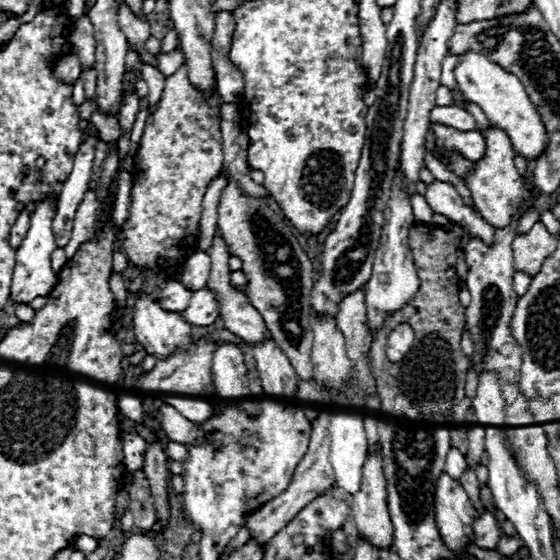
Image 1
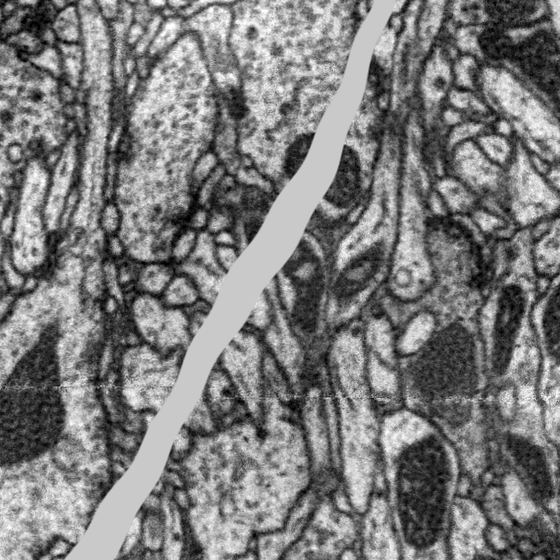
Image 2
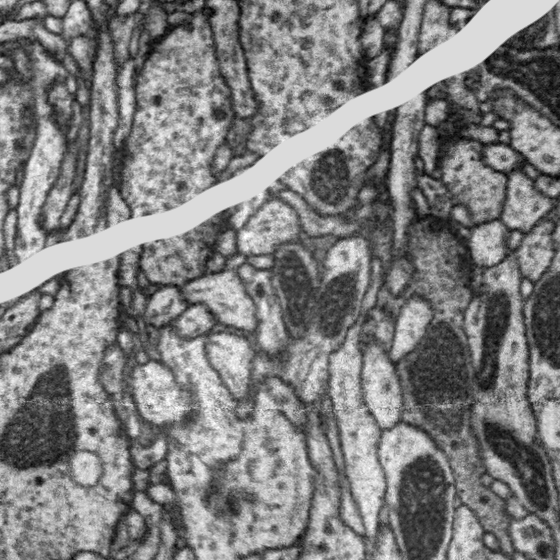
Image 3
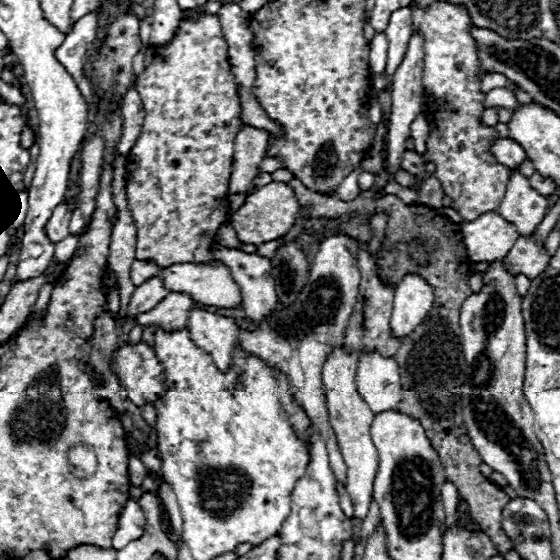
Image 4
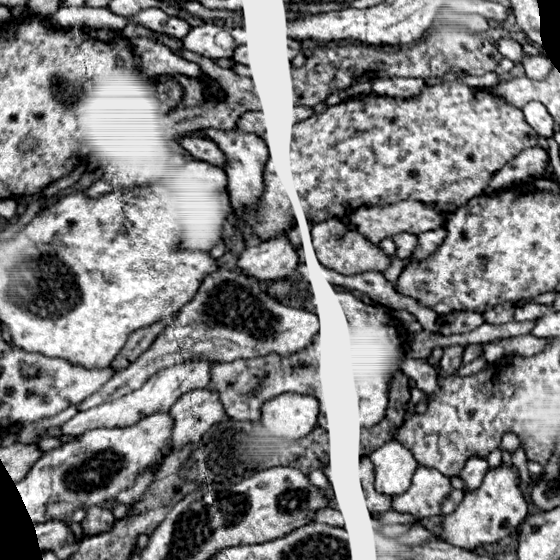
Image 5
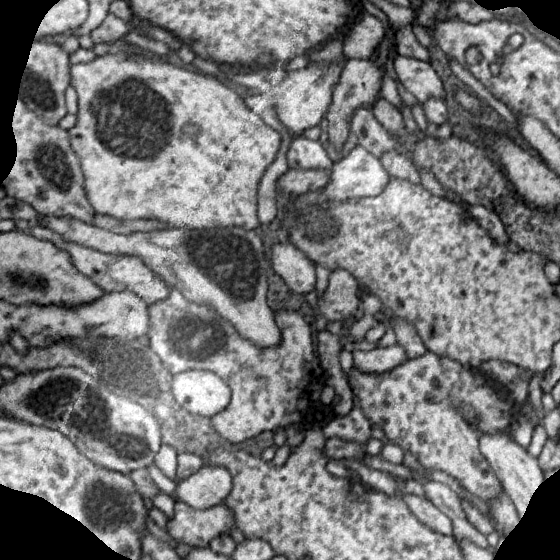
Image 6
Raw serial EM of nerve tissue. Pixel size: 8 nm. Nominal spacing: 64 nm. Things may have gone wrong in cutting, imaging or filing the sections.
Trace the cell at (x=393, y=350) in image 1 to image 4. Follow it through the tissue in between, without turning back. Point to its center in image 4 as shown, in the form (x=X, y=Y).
(x=414, y=299)

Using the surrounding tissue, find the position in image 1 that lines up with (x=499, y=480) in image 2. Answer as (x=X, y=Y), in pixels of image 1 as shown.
(x=487, y=465)

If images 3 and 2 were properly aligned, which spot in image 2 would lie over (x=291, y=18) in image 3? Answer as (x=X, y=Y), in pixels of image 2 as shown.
(x=287, y=22)

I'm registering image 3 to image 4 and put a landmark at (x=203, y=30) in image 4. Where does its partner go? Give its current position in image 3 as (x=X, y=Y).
(x=196, y=17)

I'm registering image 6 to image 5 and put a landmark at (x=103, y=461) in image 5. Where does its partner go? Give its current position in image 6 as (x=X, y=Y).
(x=37, y=279)

